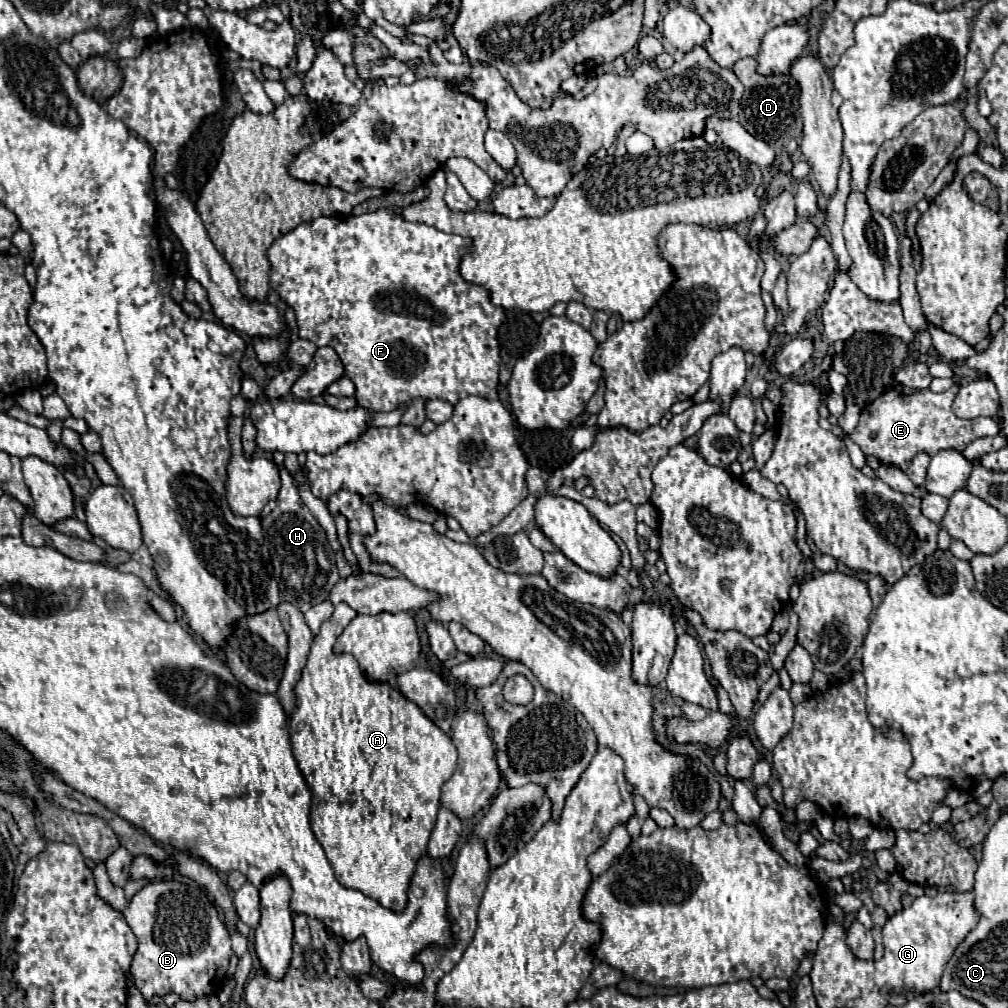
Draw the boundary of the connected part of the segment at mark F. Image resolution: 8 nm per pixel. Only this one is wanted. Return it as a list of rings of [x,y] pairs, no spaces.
[[[378,210],[372,214],[362,216],[348,216],[348,218],[318,218],[308,224],[300,224],[298,228],[282,234],[274,244],[268,248],[270,260],[270,288],[274,288],[280,298],[296,312],[296,322],[300,330],[300,338],[314,342],[316,346],[332,346],[344,364],[344,376],[350,378],[356,386],[356,400],[362,408],[370,412],[392,412],[400,406],[408,408],[416,398],[422,400],[460,400],[466,394],[482,396],[486,400],[498,400],[498,370],[500,370],[500,342],[498,342],[498,328],[506,322],[504,308],[494,306],[488,298],[488,292],[480,286],[468,284],[458,274],[458,262],[462,254],[470,248],[470,240],[462,236],[444,234],[436,228],[418,222],[406,222],[398,216],[396,210]]]

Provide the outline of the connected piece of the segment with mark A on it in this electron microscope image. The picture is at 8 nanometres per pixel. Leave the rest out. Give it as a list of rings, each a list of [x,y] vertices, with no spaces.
[[[338,604],[332,618],[322,624],[320,634],[314,636],[314,644],[312,644],[312,650],[308,654],[308,664],[302,670],[302,678],[294,688],[296,708],[294,708],[294,714],[290,718],[290,742],[292,742],[292,752],[294,752],[294,758],[298,762],[298,768],[300,768],[302,776],[312,792],[312,804],[310,804],[312,832],[314,832],[316,840],[320,842],[320,846],[324,848],[324,854],[326,854],[328,862],[332,864],[338,882],[346,888],[354,888],[354,890],[364,892],[366,896],[378,900],[384,908],[388,908],[392,912],[404,912],[404,908],[408,904],[406,892],[410,888],[410,880],[416,872],[418,860],[426,854],[426,844],[428,844],[432,828],[436,824],[436,814],[440,808],[440,788],[456,770],[456,748],[454,748],[452,740],[438,726],[434,726],[414,702],[406,700],[394,686],[390,686],[388,682],[380,684],[380,682],[368,680],[352,654],[334,654],[332,652],[336,638],[342,634],[342,630],[348,626],[348,622],[354,616],[356,616],[356,612],[348,604]]]

